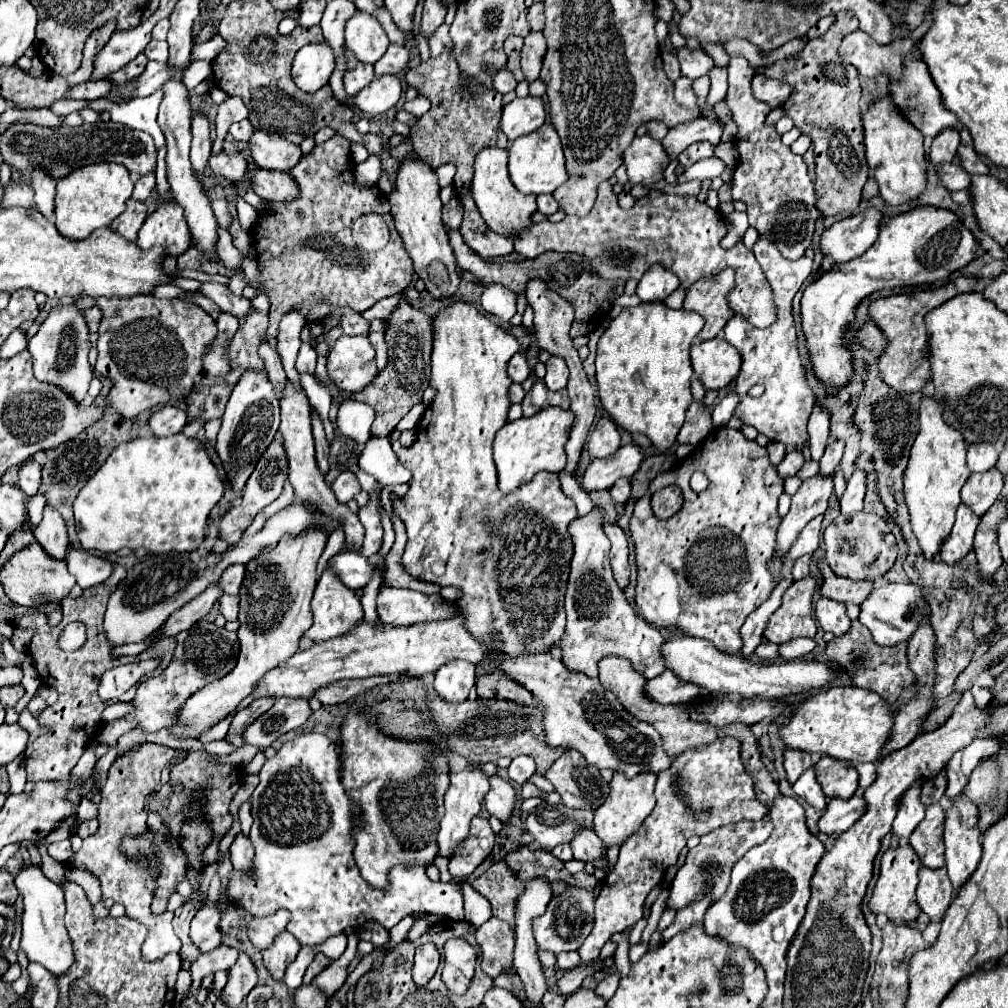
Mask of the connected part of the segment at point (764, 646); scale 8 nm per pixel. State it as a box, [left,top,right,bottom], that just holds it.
[754,642,778,661]

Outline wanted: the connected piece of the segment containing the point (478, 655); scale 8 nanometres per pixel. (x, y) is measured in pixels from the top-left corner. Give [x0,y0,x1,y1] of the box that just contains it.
[233,615,485,713]

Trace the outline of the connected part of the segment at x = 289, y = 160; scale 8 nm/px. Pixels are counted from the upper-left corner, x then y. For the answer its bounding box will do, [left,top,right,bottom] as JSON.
[249,131,303,171]

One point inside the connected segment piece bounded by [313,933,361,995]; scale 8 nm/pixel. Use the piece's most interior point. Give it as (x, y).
(335, 975)

